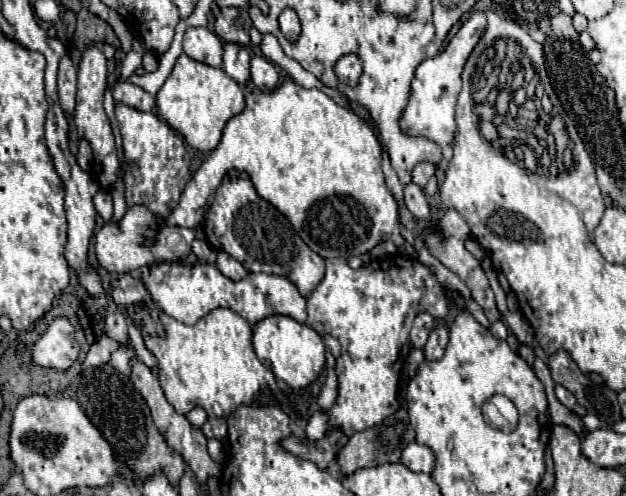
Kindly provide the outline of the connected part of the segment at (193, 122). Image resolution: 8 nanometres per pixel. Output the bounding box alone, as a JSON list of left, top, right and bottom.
[156,54,244,152]

